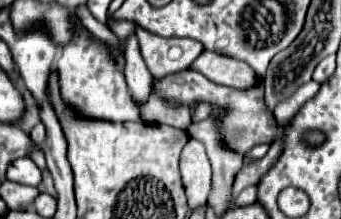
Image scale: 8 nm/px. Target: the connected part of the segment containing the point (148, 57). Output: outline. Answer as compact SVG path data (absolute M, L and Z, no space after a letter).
M109 16L109 28L119 38L121 38L121 34L125 34L125 28L133 28L133 32L139 36L141 56L143 56L149 72L155 78L163 78L171 72L179 72L179 70L189 68L189 64L203 50L203 46L197 40L161 38L161 36L149 34L145 28L133 24L133 22L115 20L113 16Z

